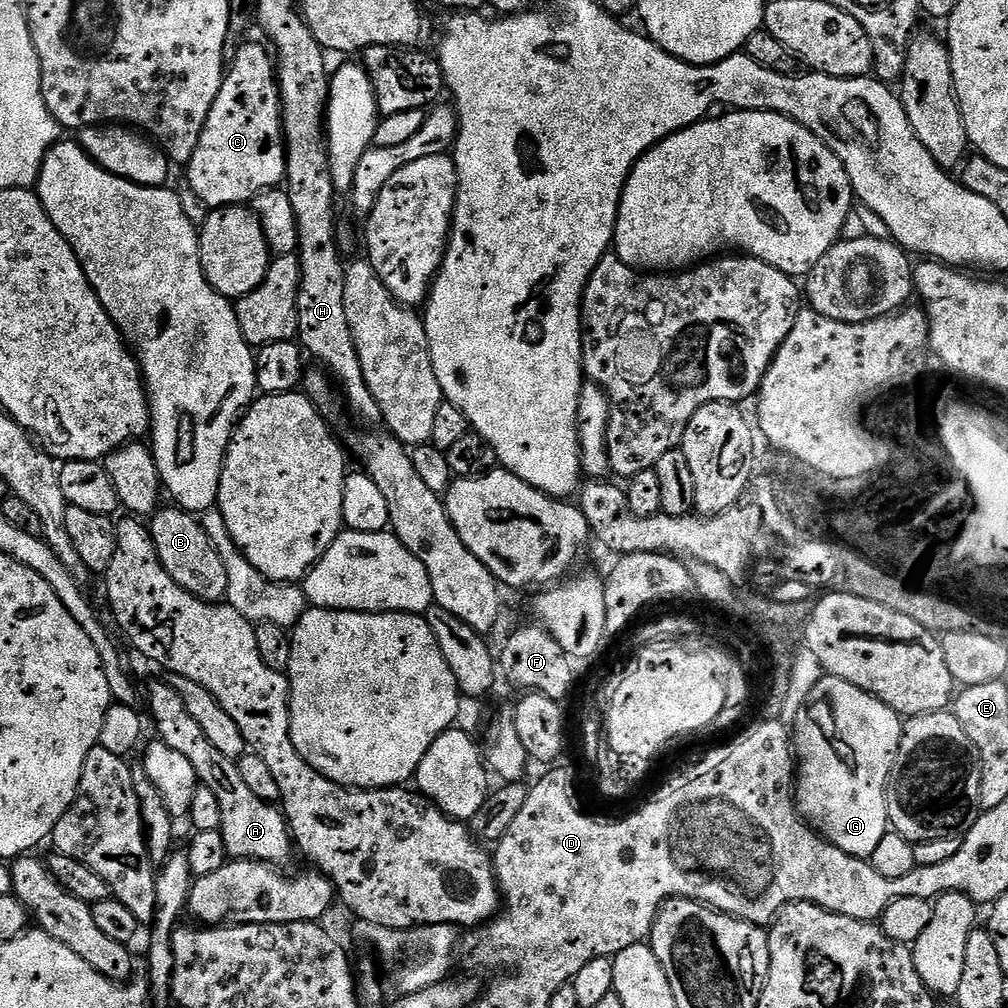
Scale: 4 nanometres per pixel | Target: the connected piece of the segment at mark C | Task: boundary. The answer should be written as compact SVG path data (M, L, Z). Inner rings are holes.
M263 43L260 44L244 44L237 50L233 60L231 57L218 90L218 98L214 98L206 126L202 126L198 150L194 150L186 165L186 182L198 194L198 198L208 204L209 209L247 205L265 188L279 188L284 183L284 171L287 168L284 157L284 119L280 117L276 66L273 53Z

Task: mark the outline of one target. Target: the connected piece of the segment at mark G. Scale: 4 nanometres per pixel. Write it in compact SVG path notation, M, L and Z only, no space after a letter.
M825 675L810 691L794 725L794 756L798 761L796 806L824 839L851 856L871 858L890 830L888 793L900 749L901 717L878 697L837 676Z

